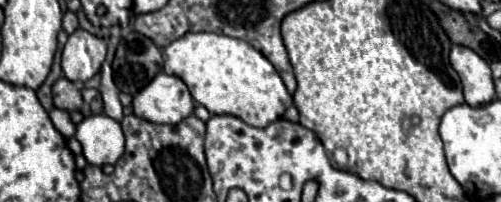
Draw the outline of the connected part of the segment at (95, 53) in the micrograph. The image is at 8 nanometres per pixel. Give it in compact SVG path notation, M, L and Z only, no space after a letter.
M85 29L69 35L61 53L61 69L69 81L91 79L105 61L107 43Z

